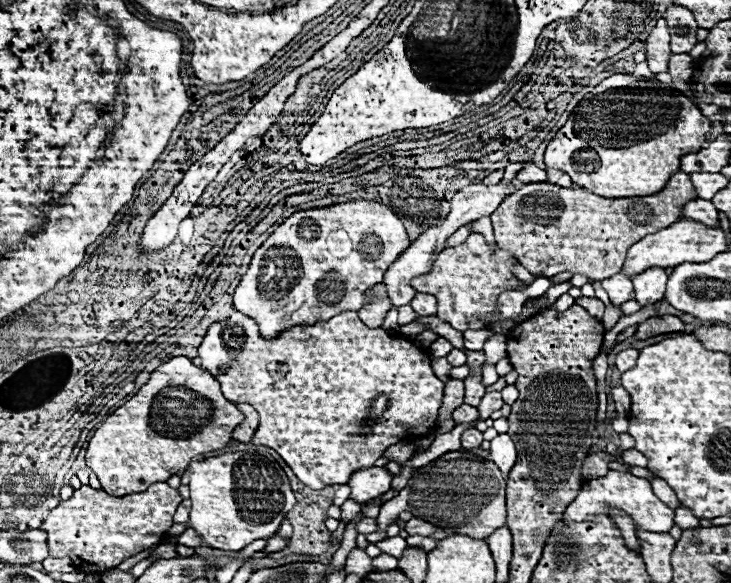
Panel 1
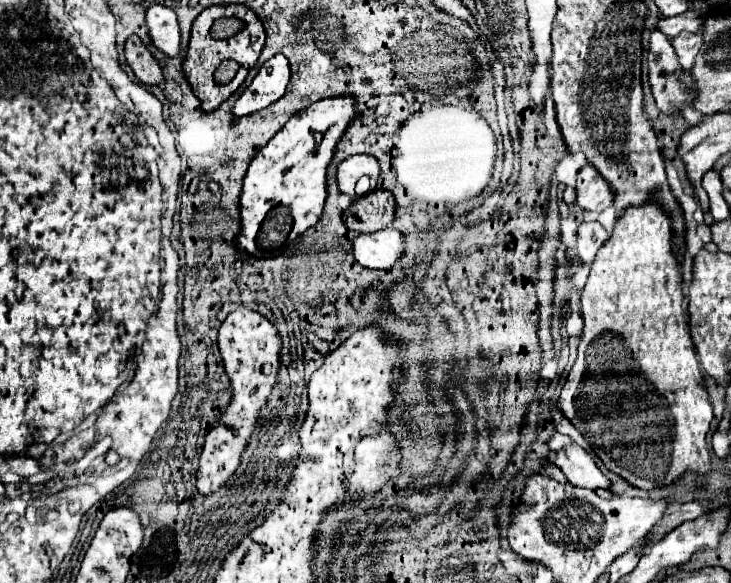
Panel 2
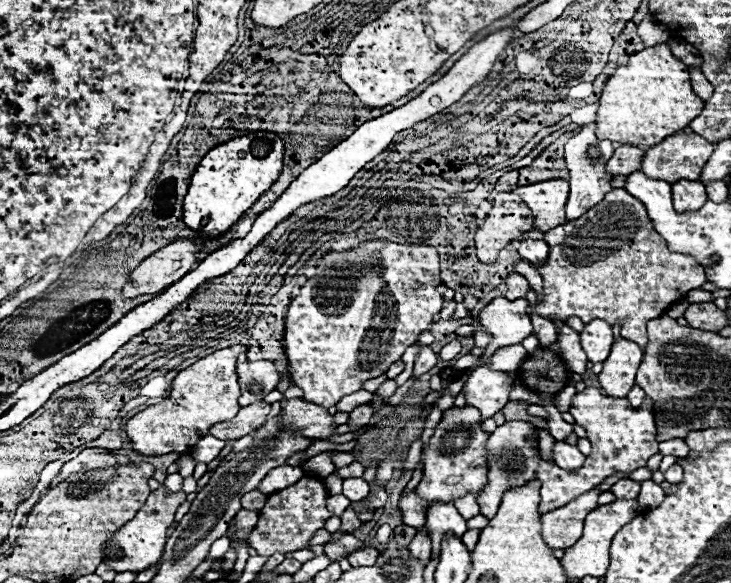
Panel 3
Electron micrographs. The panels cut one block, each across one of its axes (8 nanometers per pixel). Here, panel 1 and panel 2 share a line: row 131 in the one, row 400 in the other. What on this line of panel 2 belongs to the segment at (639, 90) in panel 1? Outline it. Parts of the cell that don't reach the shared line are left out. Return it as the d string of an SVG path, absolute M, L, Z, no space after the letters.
M650 200L650 204L642 204L638 208L626 208L626 212L622 212L622 216L616 220L612 236L598 250L596 260L594 260L592 270L590 270L590 276L588 276L588 282L586 282L586 286L580 294L582 318L584 318L582 340L580 340L580 346L578 346L578 358L576 358L576 362L570 370L570 376L566 378L566 384L564 384L564 388L560 392L560 398L558 398L558 408L564 412L564 416L568 416L572 420L572 424L586 438L586 442L592 446L592 450L600 456L600 460L612 472L620 474L630 484L634 484L638 488L644 488L644 490L652 490L652 488L670 484L672 480L676 480L686 470L698 472L700 480L702 480L702 476L710 470L710 450L706 446L706 434L708 434L710 422L714 418L714 412L712 412L708 392L704 388L702 370L700 370L698 360L696 360L696 348L694 348L694 340L692 340L688 310L684 308L682 262L678 260L680 254L672 250L672 238L674 238L674 228L672 228L670 214L658 204L658 200Z

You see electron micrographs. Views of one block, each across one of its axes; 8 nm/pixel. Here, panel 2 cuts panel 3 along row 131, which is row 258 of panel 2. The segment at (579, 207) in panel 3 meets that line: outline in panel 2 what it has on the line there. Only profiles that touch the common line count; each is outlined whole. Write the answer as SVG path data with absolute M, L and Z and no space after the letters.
M598 220L582 222L578 228L578 242L576 242L576 254L582 262L592 264L596 258L596 250L606 242L610 234L604 230L604 226Z

